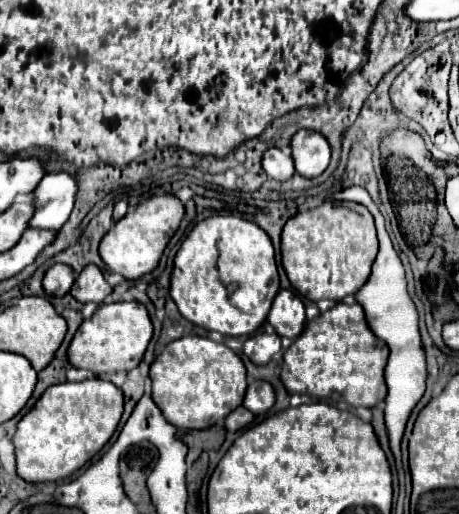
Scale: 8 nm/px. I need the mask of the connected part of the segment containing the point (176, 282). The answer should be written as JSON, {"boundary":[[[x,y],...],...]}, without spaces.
{"boundary":[[[211,216],[199,222],[181,244],[171,274],[171,298],[183,318],[225,336],[257,332],[279,292],[279,272],[271,238],[255,222],[237,216]]]}

